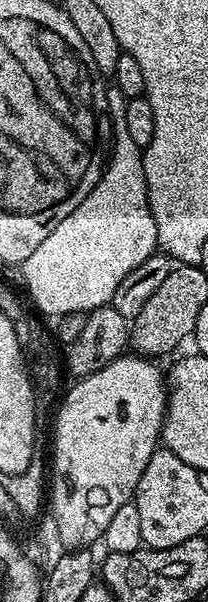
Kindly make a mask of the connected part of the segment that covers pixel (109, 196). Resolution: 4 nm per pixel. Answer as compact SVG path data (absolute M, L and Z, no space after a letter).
M116 119L110 160L103 175L81 206L77 206L21 266L34 304L51 318L106 307L125 275L156 253L158 234L147 201L143 153L144 149L129 138L123 119Z

